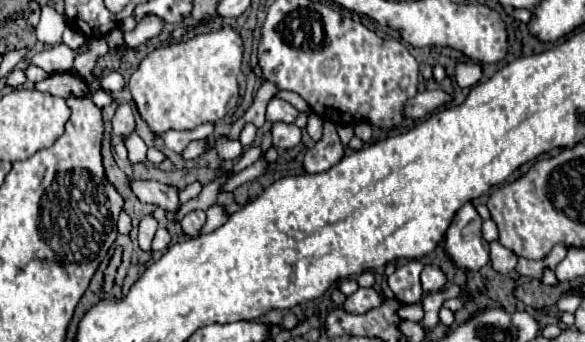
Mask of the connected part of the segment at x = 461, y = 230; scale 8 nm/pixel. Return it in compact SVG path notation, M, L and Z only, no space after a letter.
M468 202L460 212L456 212L448 232L446 232L446 252L458 268L480 270L488 264L490 252L480 232L482 218Z

